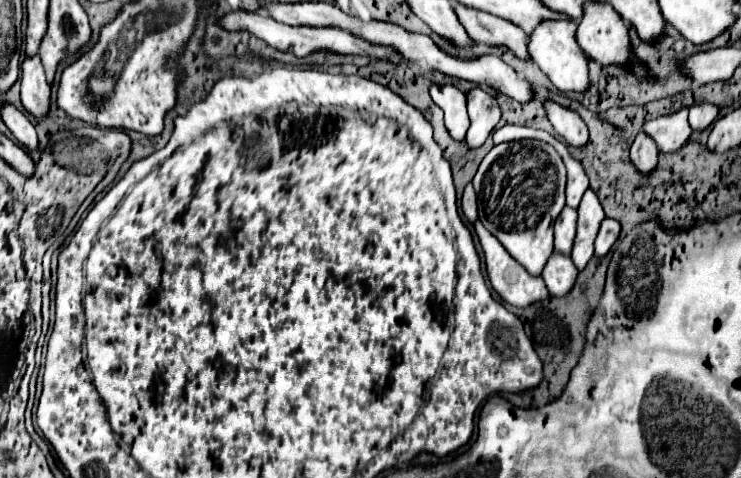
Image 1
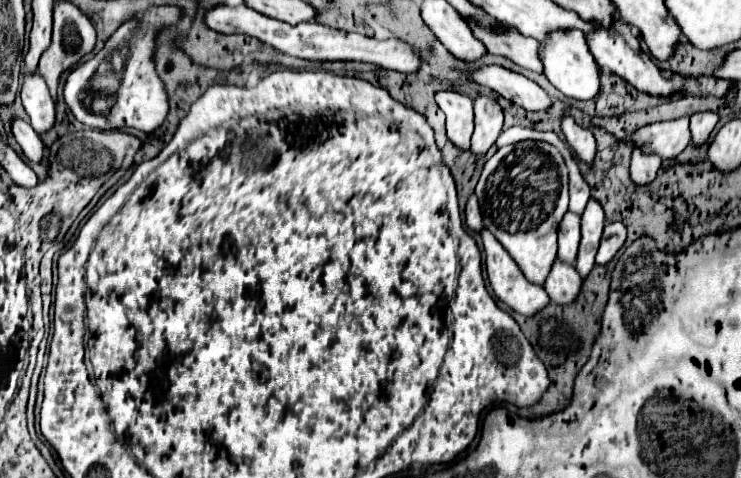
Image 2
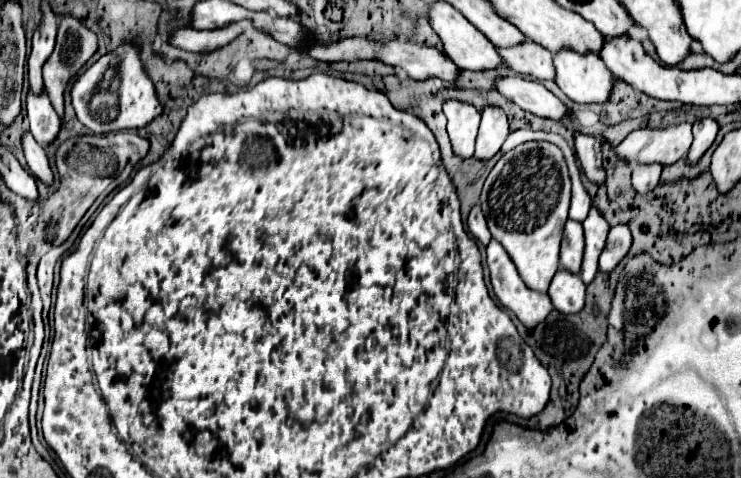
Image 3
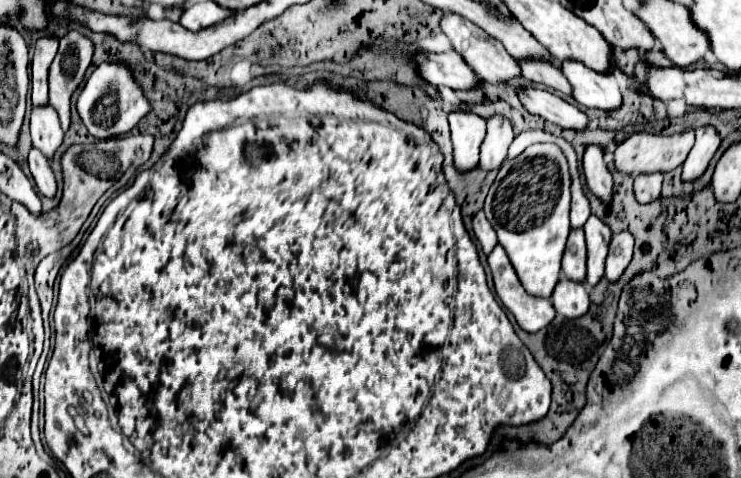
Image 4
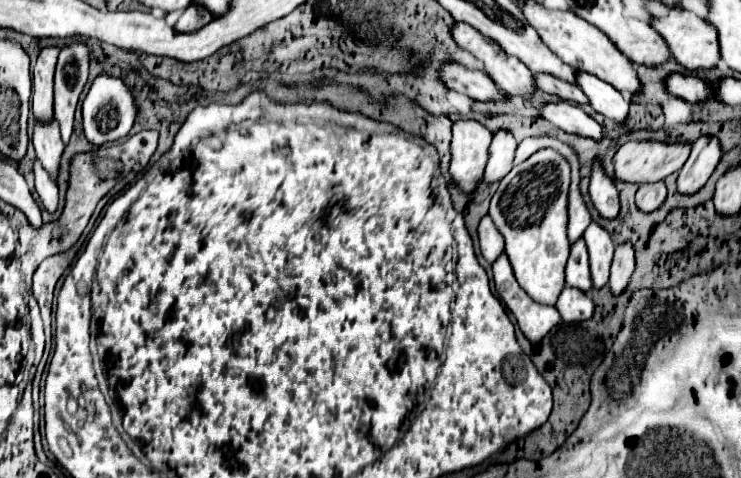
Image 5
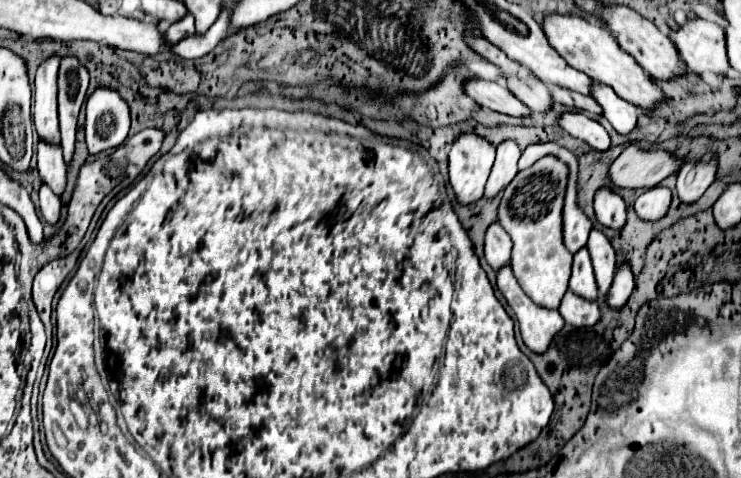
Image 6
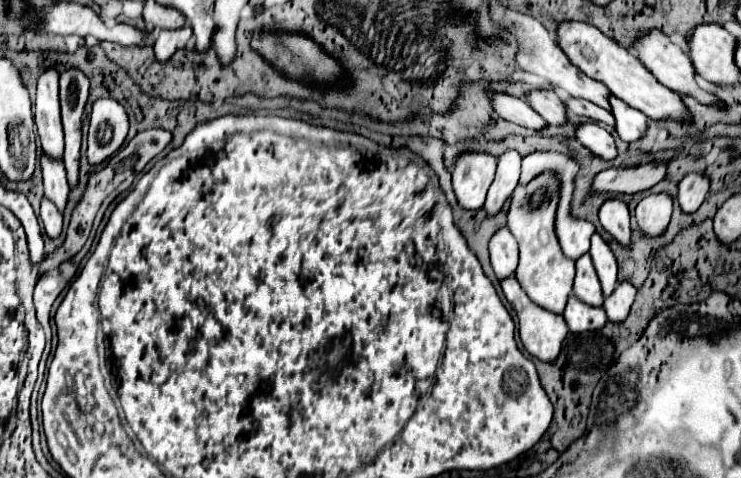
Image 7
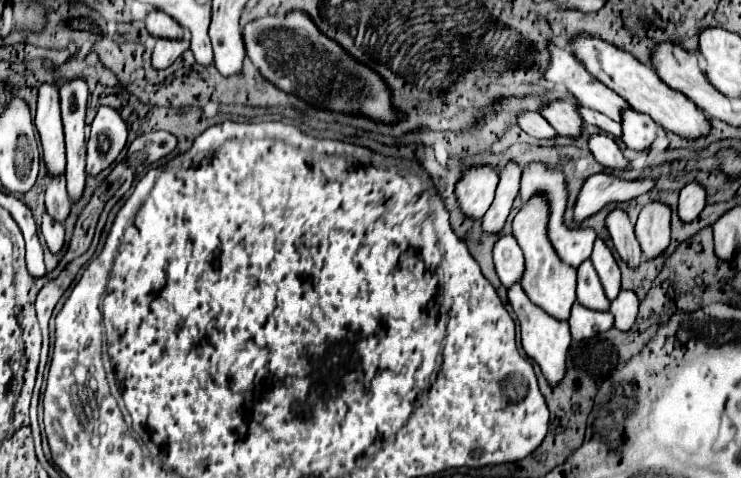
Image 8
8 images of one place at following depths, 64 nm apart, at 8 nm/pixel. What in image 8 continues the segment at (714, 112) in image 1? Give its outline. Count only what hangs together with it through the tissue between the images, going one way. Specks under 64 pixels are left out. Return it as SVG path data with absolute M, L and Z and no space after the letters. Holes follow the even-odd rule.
M690 182L680 190L680 220L696 220L706 206L706 190L698 182Z

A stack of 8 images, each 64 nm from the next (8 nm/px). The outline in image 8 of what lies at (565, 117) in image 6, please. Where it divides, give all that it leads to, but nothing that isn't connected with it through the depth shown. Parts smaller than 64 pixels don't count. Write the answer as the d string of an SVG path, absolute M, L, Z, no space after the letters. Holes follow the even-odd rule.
M594 134L588 140L588 148L594 158L606 168L628 168L630 162L624 158L622 150L618 148L616 140L608 134Z

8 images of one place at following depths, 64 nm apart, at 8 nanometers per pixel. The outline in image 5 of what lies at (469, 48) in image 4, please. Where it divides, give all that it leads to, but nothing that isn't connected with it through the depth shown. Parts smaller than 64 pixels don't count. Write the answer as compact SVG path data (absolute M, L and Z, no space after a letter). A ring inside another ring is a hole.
M454 22L452 38L462 50L470 52L484 64L484 74L488 74L500 90L522 96L528 96L536 90L532 72L520 60L508 56L494 40L488 40L486 36L476 32L476 28L472 28L470 24Z

